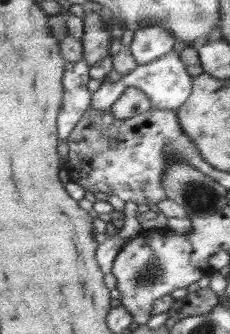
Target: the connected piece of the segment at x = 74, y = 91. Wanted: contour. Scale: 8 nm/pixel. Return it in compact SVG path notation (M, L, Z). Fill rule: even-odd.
M84 59L76 64L68 62L64 76L64 108L58 116L58 138L68 141L87 111L93 106L93 92L90 92L92 65Z

